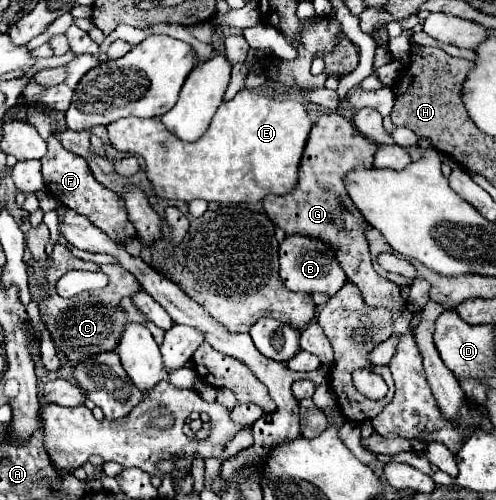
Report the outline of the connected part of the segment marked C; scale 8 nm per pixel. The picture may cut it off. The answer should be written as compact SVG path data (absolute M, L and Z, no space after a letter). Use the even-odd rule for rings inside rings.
M55 244L53 254L47 258L47 264L51 264L47 268L47 296L45 302L37 302L39 304L39 316L45 322L55 346L59 352L65 354L65 358L69 360L71 366L93 358L101 352L115 352L117 348L117 340L121 338L121 328L125 328L125 320L127 316L117 310L121 304L121 298L125 296L133 296L137 294L137 290L141 290L141 284L137 284L137 278L127 272L125 268L121 268L119 264L115 266L99 266L95 262L85 262L75 258L63 244ZM69 270L89 270L89 272L105 272L109 276L109 284L103 290L95 290L95 292L83 292L75 298L63 300L55 294L55 284L57 280L69 272Z

